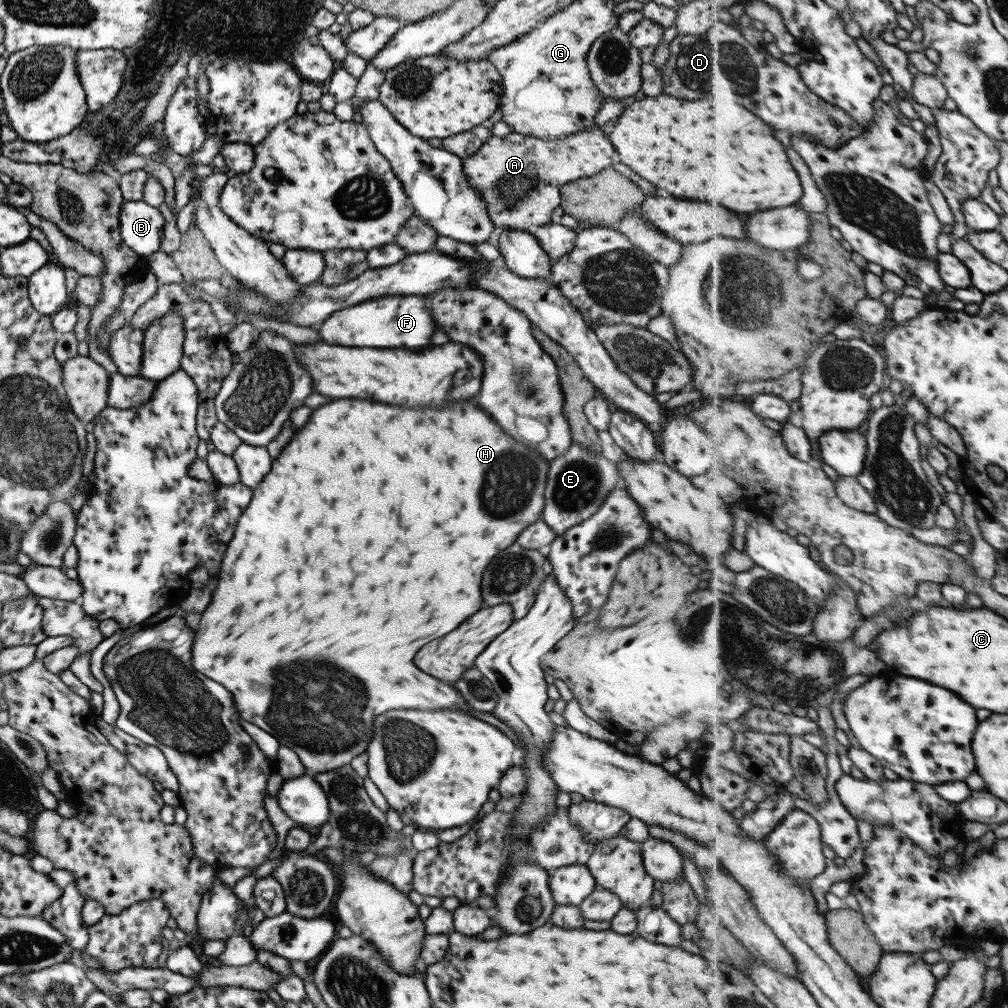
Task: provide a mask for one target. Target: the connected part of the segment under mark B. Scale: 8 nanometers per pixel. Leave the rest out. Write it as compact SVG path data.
M142 200L123 201L119 211L121 242L137 255L146 258L159 251L165 220L157 208Z

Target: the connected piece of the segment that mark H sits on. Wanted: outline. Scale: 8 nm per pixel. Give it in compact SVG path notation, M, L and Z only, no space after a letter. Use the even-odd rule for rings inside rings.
M335 400L335 402L329 402L329 404L323 404L319 406L317 410L313 410L313 416L311 420L307 420L307 424L303 428L299 428L299 432L295 432L295 436L285 444L281 449L281 452L272 458L270 464L270 471L257 483L255 489L252 490L252 496L248 505L241 511L239 518L234 526L234 532L229 540L229 544L223 551L223 557L219 563L218 574L216 575L214 588L212 589L213 596L207 603L205 610L201 612L201 619L195 628L195 638L193 638L193 644L191 645L191 666L201 672L203 676L215 680L217 684L221 684L227 692L233 694L233 704L235 704L235 710L238 711L239 717L243 718L245 722L269 732L271 736L277 738L277 743L280 746L289 748L300 761L300 764L304 767L306 773L318 774L325 773L337 768L341 768L348 765L350 761L359 754L363 753L363 748L369 744L371 740L371 722L375 716L387 712L387 710L441 710L441 708L455 708L455 710L461 710L461 712L467 712L469 716L475 716L487 724L491 724L493 728L497 728L499 732L503 732L503 735L512 741L513 747L518 749L522 748L520 744L520 738L517 733L509 727L509 725L503 724L503 721L497 719L493 713L479 712L467 701L465 697L459 693L459 691L453 690L452 686L447 686L427 674L423 674L421 670L417 670L413 664L411 664L411 658L413 654L429 640L433 638L439 638L447 632L451 632L459 622L463 622L467 616L477 612L481 608L481 596L479 596L479 576L485 568L485 564L499 552L507 548L507 546L513 544L517 535L519 535L527 526L535 521L539 520L538 516L543 510L543 493L545 492L545 479L547 479L547 471L549 468L549 461L543 460L537 452L531 452L531 448L527 448L525 444L517 442L509 434L505 434L501 428L497 430L495 422L477 410L477 406L471 402L471 404L455 404L455 408L439 408L439 412L431 412L429 408L419 408L419 410L409 410L409 408L395 408L395 406L387 406L387 404L377 404L377 402L369 402L369 400Z

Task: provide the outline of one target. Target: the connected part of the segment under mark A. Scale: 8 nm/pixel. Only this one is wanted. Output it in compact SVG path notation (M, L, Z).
M596 126L565 135L561 139L541 139L519 133L507 136L491 135L475 153L461 159L461 172L467 184L479 190L493 228L526 231L529 226L538 227L552 221L551 212L559 205L559 188L563 184L609 168L613 154L615 149L612 144L603 137L601 129Z

